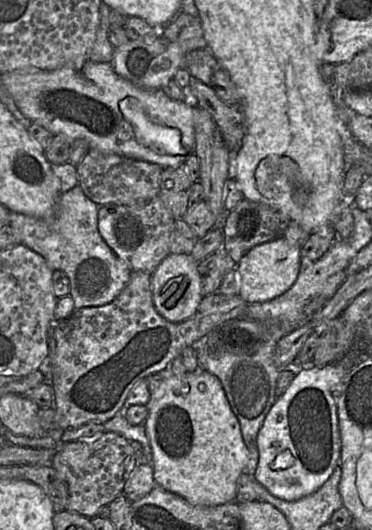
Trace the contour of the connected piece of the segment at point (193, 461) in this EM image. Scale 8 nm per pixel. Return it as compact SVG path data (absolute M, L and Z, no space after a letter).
M199 368L194 372L179 375L166 372L160 387L151 395L151 400L146 406L148 416L144 425L152 449L156 485L181 496L192 505L216 506L235 501L237 480L248 463L249 452L239 421L220 380Z

